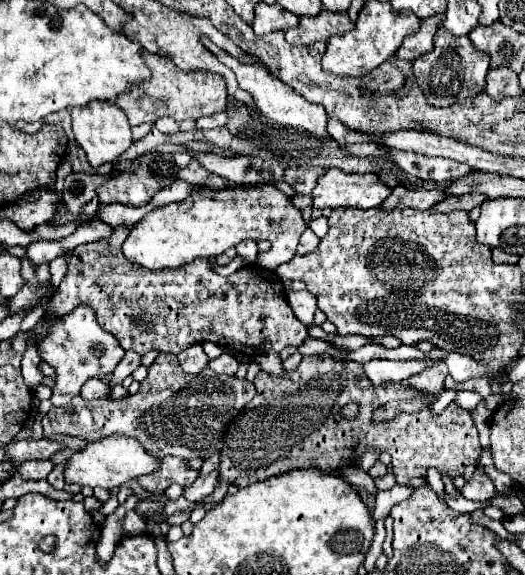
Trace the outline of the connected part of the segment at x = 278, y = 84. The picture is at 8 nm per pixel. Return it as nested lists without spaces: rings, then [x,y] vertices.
[[[214,46],[212,48],[214,56],[226,64],[234,74],[236,74],[236,80],[238,80],[238,86],[246,92],[250,92],[254,96],[254,102],[256,106],[260,108],[260,112],[278,122],[278,124],[284,124],[284,126],[294,126],[294,128],[300,128],[300,130],[306,130],[318,138],[324,138],[324,140],[332,140],[332,136],[328,134],[326,126],[328,126],[328,114],[324,110],[322,104],[314,104],[314,102],[308,102],[306,98],[302,98],[298,92],[294,92],[288,84],[284,84],[282,80],[278,80],[276,76],[272,76],[266,68],[262,66],[248,66],[248,64],[240,64],[236,58],[232,58],[228,52],[224,52],[222,48]]]

